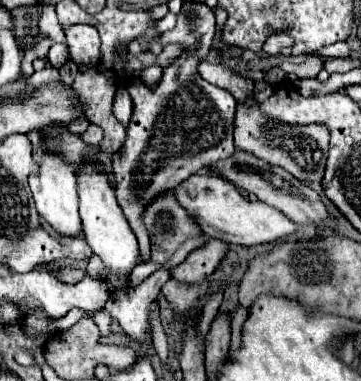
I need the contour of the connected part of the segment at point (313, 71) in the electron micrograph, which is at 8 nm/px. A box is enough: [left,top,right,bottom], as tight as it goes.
[280,56,325,79]

